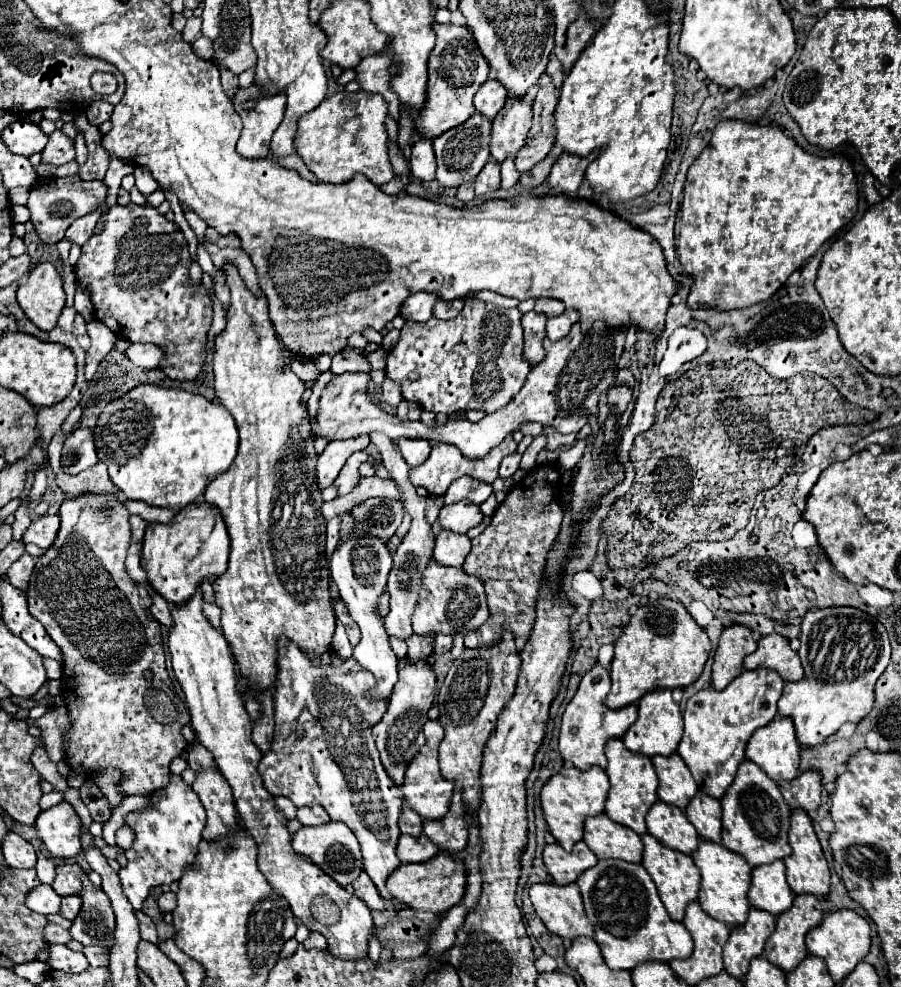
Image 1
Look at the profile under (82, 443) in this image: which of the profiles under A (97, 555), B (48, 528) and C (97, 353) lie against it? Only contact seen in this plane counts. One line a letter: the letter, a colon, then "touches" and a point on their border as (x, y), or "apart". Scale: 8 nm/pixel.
A: apart
B: apart
C: apart

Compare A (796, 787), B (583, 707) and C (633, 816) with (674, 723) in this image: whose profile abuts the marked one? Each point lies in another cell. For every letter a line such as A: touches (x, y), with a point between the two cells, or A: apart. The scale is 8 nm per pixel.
A: apart
B: touches (634, 721)
C: touches (634, 751)

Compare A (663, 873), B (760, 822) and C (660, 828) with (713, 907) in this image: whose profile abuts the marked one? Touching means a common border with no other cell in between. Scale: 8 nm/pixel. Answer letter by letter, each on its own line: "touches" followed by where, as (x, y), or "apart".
A: touches (698, 875)
B: touches (737, 853)
C: touches (696, 846)

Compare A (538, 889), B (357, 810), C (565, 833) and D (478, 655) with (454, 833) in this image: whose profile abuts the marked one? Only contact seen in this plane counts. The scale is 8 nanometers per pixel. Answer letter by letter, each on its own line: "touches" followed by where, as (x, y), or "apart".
A: apart
B: apart
C: apart
D: touches (462, 799)

